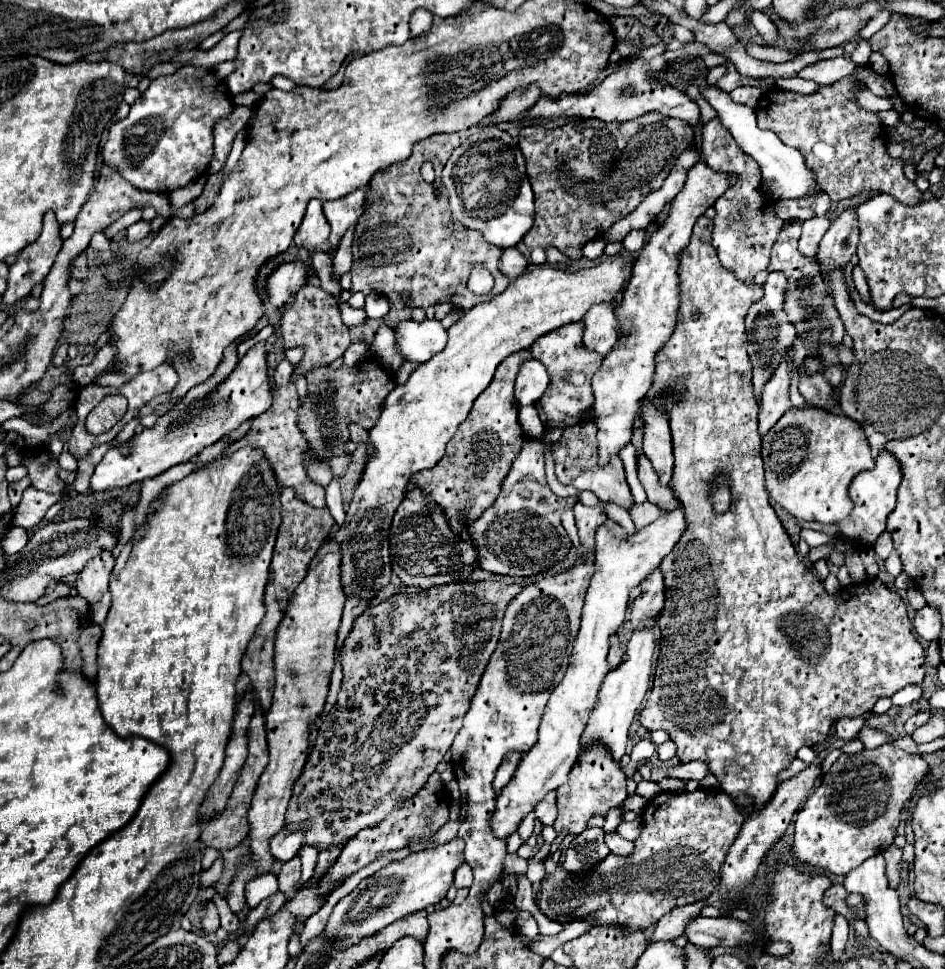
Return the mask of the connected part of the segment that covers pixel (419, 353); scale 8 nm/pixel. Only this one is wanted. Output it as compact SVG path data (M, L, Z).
M406 320L400 322L394 332L402 356L420 364L430 360L430 356L442 352L448 342L448 330L438 320Z

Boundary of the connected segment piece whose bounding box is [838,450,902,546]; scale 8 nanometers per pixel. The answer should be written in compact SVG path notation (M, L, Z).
M882 450L876 456L876 468L862 472L856 476L856 480L850 484L850 498L854 500L854 510L850 512L850 516L846 520L842 520L838 524L840 532L854 540L854 544L858 546L872 546L876 542L876 538L886 530L886 518L888 514L896 508L896 490L902 482L902 466L900 462L886 450Z

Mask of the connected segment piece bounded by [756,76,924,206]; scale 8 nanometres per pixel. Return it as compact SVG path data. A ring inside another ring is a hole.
M846 76L834 84L818 86L814 94L770 88L756 106L758 126L776 132L784 144L798 148L834 202L874 190L890 194L902 204L920 204L924 194L904 176L904 162L888 154L886 126L878 114L866 112L852 102L860 86L864 86L862 80Z

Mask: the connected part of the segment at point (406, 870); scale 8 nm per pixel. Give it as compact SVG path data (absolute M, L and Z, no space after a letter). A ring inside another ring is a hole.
M458 836L446 844L414 852L400 862L388 864L374 876L362 880L354 892L334 906L324 930L326 938L332 938L336 946L354 944L364 936L372 936L388 924L402 920L408 914L420 912L430 904L438 904L454 884L454 872L460 864L464 864L464 842Z

